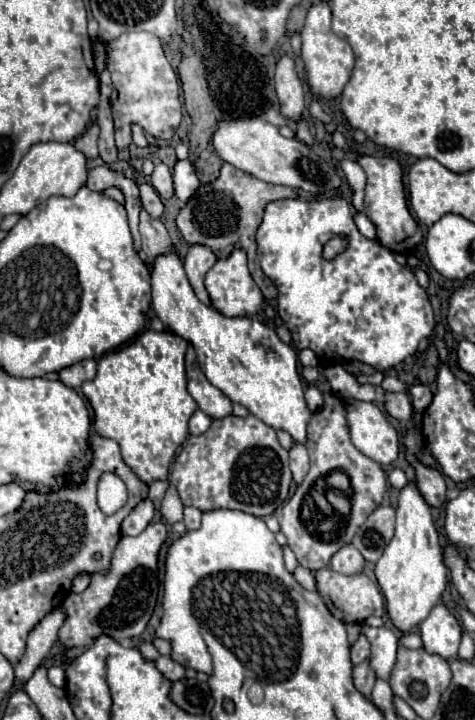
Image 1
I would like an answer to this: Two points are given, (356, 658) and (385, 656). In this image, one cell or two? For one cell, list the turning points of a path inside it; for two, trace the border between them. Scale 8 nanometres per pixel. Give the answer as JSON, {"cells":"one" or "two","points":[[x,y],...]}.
{"cells":"two","points":[[360,635],[365,636],[365,638],[367,638],[367,640],[369,641],[369,659]]}

